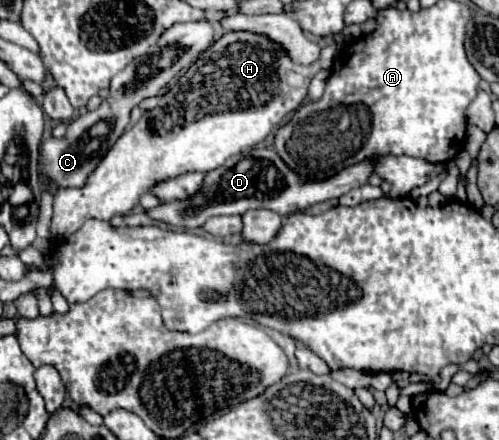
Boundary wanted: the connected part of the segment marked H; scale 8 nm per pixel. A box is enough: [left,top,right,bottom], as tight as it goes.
[52,32,314,240]

